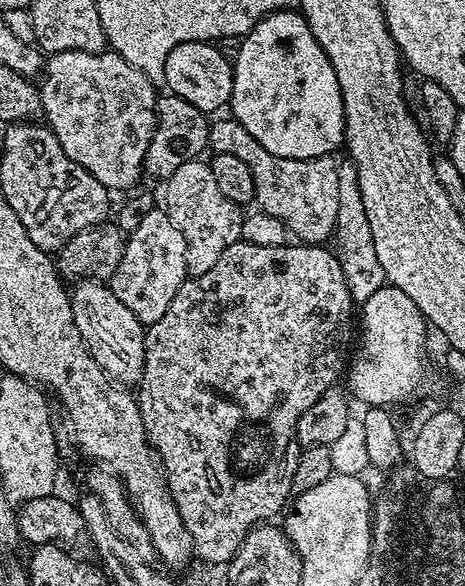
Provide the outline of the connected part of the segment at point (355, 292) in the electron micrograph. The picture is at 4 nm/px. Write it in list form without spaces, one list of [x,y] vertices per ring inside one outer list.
[[[350,161],[339,163],[339,208],[333,234],[333,250],[339,257],[345,281],[349,285],[349,293],[356,304],[362,305],[387,283],[385,269],[381,269],[381,261],[377,261],[377,249],[373,249],[373,233],[369,229],[369,217],[365,217],[357,169]]]

